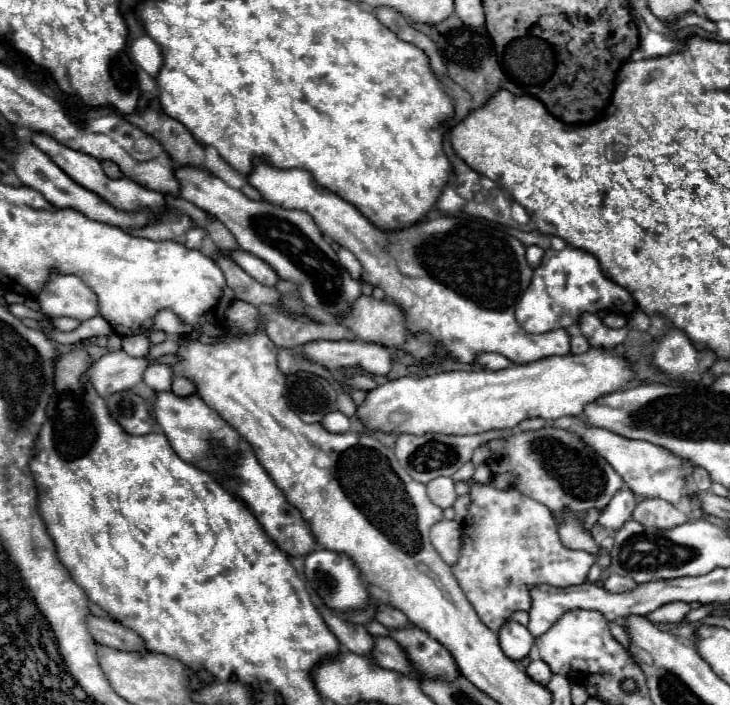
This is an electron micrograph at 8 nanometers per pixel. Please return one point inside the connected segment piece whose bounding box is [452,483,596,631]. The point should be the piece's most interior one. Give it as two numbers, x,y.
510,542

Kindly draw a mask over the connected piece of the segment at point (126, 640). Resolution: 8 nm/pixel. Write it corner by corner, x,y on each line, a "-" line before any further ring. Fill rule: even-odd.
88,617
88,629
94,635
94,639
106,647
118,649
118,651
132,651
138,655
148,655
150,651
144,647
144,641
138,633
130,631
122,623
116,623
112,619
102,617

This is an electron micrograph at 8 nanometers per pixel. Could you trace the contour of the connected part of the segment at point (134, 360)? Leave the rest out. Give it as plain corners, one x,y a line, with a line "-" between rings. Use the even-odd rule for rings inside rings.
120,349
94,361
84,377
102,397
110,397
116,391
134,389
136,385
140,385
146,367
150,367
152,363
154,361
148,359
148,355
130,357
126,351

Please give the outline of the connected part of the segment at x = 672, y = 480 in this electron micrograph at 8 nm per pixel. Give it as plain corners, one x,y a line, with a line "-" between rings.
580,417
572,419
572,425
568,431
574,431
574,435
578,435
588,447
594,447
594,451
598,451
598,455
602,455
614,467
614,471
618,471
624,483
640,499
658,497
672,505
678,505
680,499
684,497
686,477
692,473
692,465
684,465
684,461
678,455
670,453
668,449
646,443
646,441
626,439
622,435
614,435
612,431
602,431
600,427
586,427
586,423
582,423

